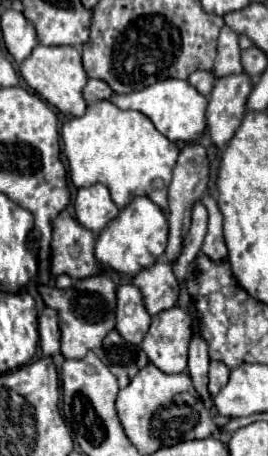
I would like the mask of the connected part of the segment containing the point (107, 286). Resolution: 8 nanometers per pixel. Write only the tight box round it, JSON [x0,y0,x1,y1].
[37,275,115,359]

